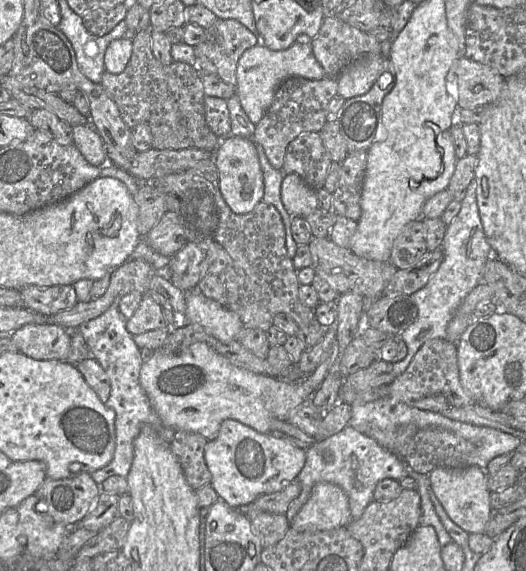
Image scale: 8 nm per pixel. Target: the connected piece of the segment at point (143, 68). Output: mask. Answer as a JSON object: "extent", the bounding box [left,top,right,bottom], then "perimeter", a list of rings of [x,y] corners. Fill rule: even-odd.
{"extent":[100,30,220,152],"perimeter":[[[151,30],[139,31],[133,36],[132,54],[124,71],[112,74],[105,70],[100,84],[116,103],[123,121],[130,129],[140,123],[149,125],[152,148],[179,150],[196,147],[214,152],[218,148],[220,138],[209,127],[203,129],[203,137],[197,141],[192,140],[187,130],[189,112],[205,114],[205,94],[200,72],[183,62],[174,61],[167,66],[161,64],[152,52]]]}

